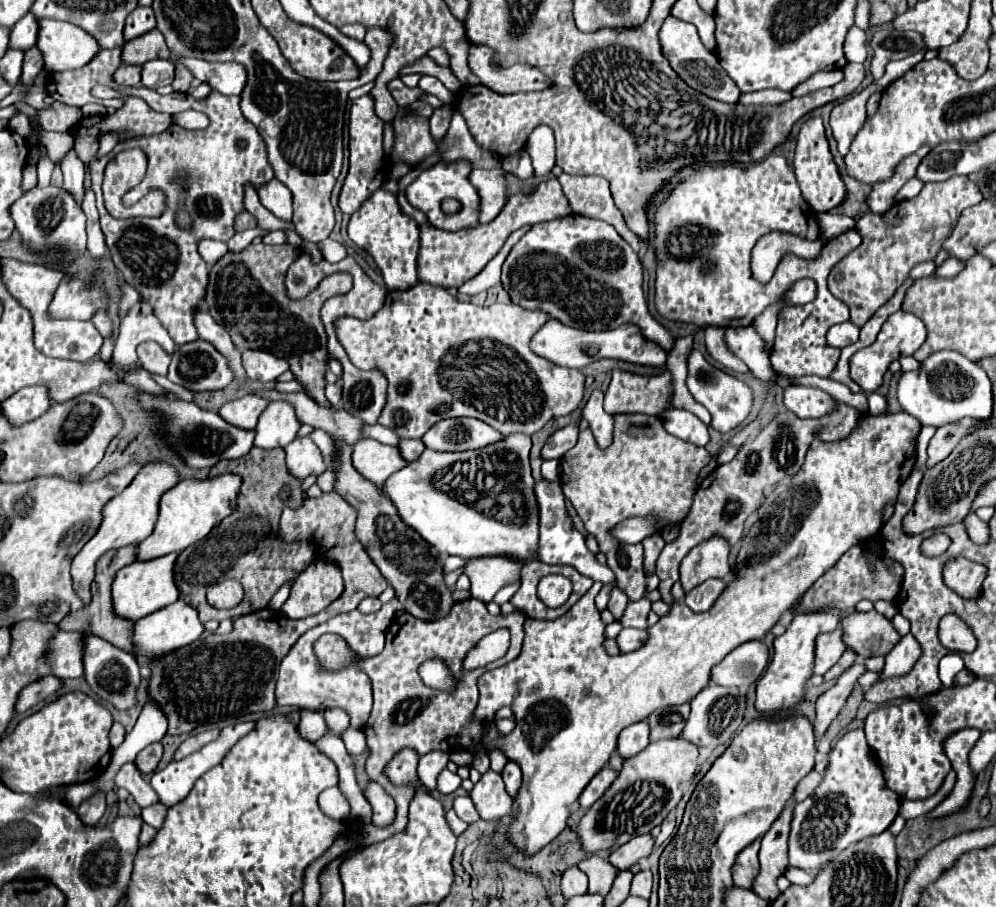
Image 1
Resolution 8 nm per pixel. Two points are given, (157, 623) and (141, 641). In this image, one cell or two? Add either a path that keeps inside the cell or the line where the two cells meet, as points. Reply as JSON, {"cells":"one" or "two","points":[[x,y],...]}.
{"cells":"one","points":[[149,633]]}

